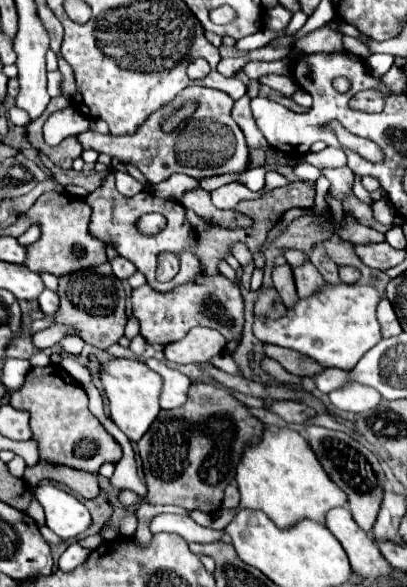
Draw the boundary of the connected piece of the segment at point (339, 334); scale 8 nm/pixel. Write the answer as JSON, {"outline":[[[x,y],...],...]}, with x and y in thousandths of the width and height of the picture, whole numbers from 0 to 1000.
{"outline":[[[803,484],[789,497],[774,501],[774,508],[749,508],[735,514],[735,521],[725,521],[725,528],[710,528],[700,542],[690,545],[646,545],[627,538],[627,552],[622,552],[622,566],[641,583],[656,586],[681,586],[681,589],[700,589],[715,596],[730,596],[769,613],[779,613],[784,620],[794,620],[799,627],[843,627],[843,630],[862,630],[887,606],[912,596],[931,579],[936,579],[936,562],[931,562],[931,549],[921,542],[921,525],[931,518],[936,504],[921,494],[921,487],[887,487],[887,484]]]}

